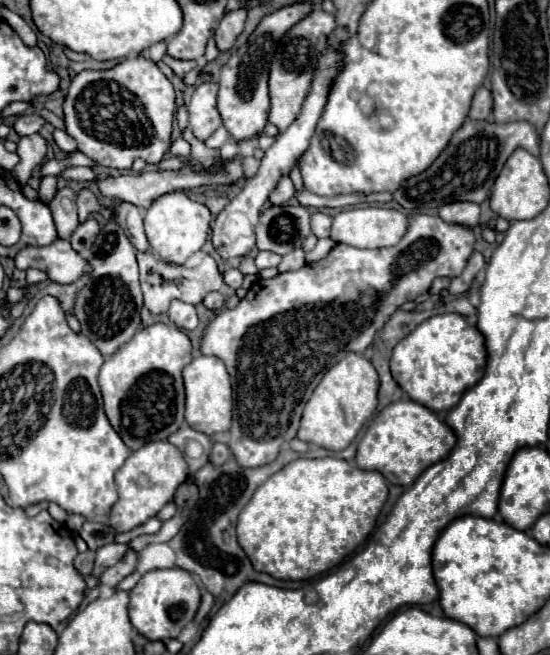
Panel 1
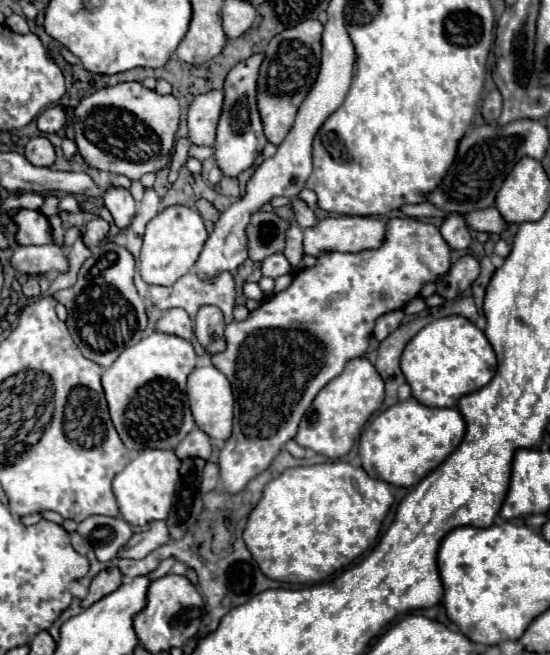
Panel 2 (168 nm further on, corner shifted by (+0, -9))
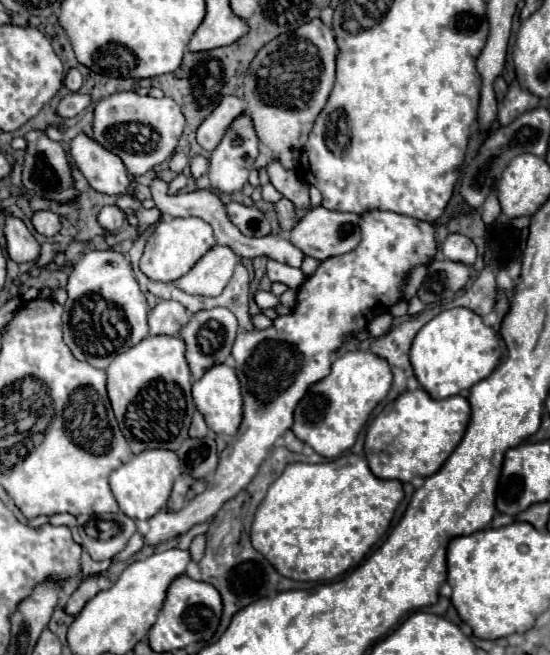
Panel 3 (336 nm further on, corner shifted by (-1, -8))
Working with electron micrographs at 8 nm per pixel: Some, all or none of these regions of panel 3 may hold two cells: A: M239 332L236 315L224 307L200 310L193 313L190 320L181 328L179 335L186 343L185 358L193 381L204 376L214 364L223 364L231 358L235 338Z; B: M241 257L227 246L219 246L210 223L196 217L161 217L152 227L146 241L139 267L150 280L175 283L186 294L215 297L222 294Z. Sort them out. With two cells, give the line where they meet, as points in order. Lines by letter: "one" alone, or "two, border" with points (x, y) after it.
A: one
B: two, border (216, 245), (195, 264), (175, 283)

